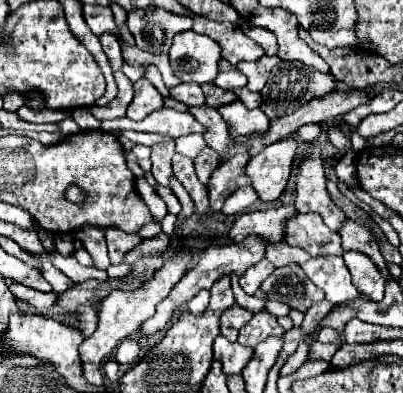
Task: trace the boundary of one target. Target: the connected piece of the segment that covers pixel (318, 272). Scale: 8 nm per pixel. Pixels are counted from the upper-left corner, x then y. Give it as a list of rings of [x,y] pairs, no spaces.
[[[341,256],[311,258],[301,268],[309,276],[309,280],[325,292],[327,300],[333,306],[341,306],[359,298],[359,292],[351,284],[351,274]]]

